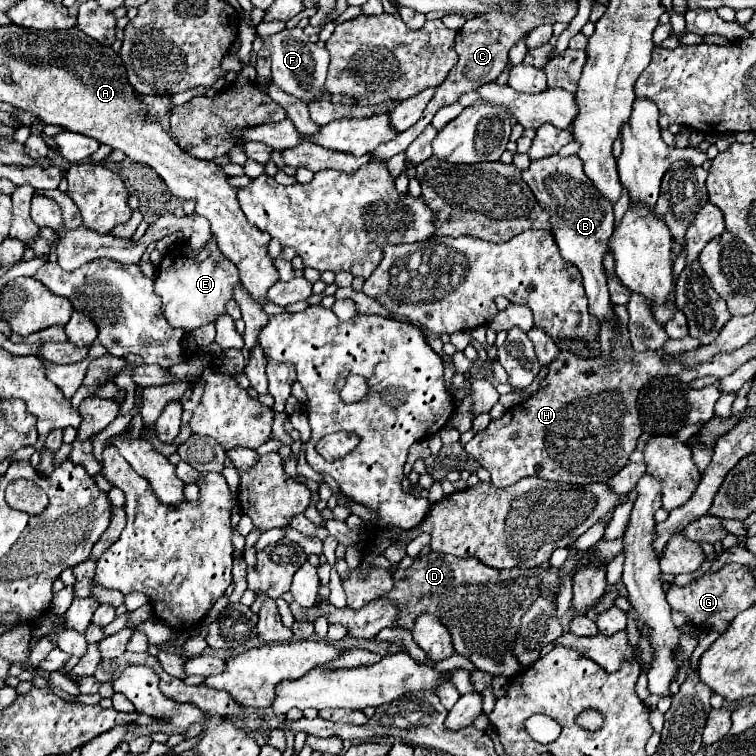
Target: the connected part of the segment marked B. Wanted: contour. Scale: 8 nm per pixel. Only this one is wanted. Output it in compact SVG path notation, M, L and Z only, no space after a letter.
M550 155L532 161L532 165L526 171L522 171L522 179L532 189L540 207L548 209L550 213L550 223L554 229L554 239L560 249L560 255L572 265L576 265L582 273L582 281L588 297L588 313L600 325L602 323L616 325L616 315L608 297L606 275L602 267L602 257L608 253L604 243L608 241L608 235L612 235L612 227L614 227L612 201L606 199L594 187L594 183L584 175L578 155L570 155L570 157Z

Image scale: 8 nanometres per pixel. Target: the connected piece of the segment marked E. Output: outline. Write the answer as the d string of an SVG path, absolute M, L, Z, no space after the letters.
M208 239L202 249L192 249L186 241L174 243L158 265L158 275L154 279L156 295L162 299L164 317L172 327L194 331L202 325L214 323L226 313L226 303L232 299L232 289L238 283L236 267L228 261L216 247L216 239Z

